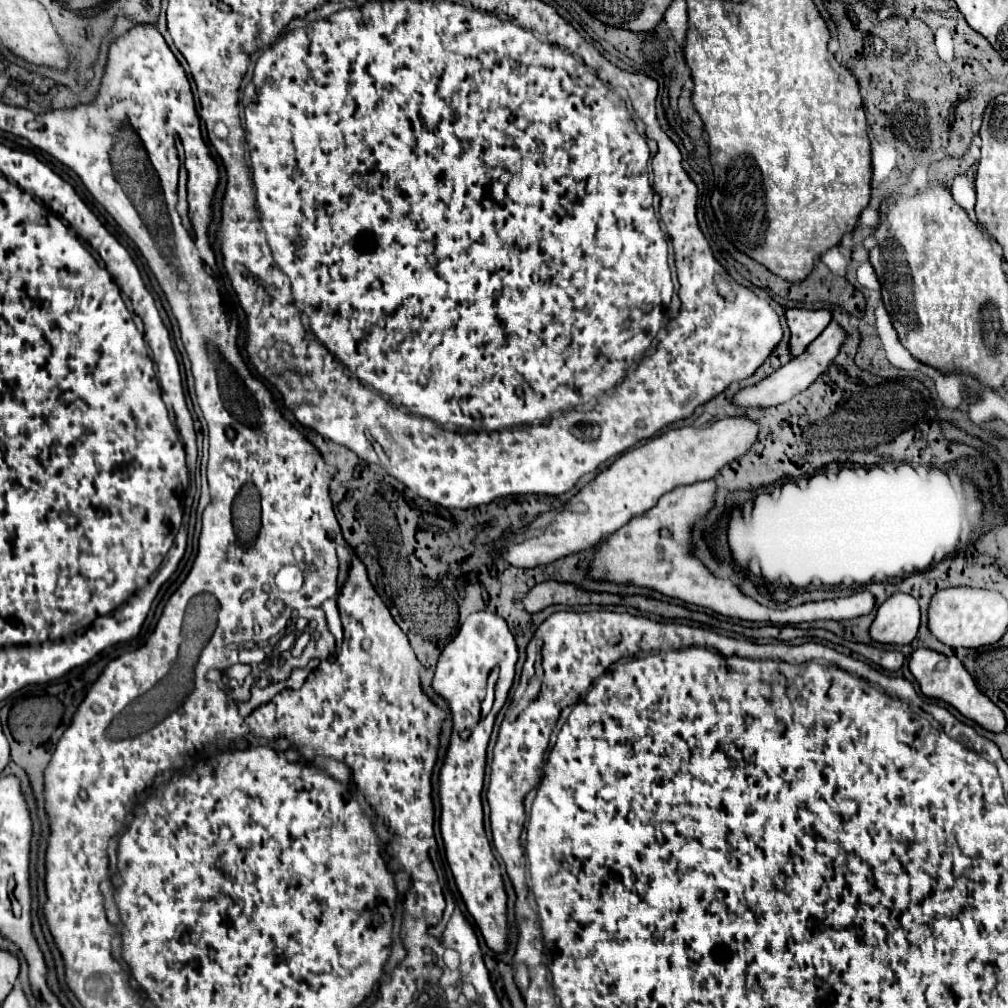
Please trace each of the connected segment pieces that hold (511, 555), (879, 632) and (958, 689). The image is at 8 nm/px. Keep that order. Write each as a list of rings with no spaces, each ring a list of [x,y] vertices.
[[[721,417],[703,429],[669,429],[641,447],[625,451],[609,469],[601,471],[585,489],[571,497],[563,513],[559,509],[543,513],[531,527],[525,527],[519,535],[511,535],[503,555],[515,567],[535,567],[593,547],[603,537],[627,525],[635,515],[643,515],[655,507],[667,491],[713,479],[721,467],[733,459],[741,459],[751,449],[751,443],[757,441],[757,435],[759,425],[749,417]]]
[[[893,593],[879,609],[871,625],[871,637],[879,643],[907,645],[915,639],[921,623],[921,611],[915,597]]]
[[[917,649],[909,657],[909,669],[911,669],[913,677],[917,679],[917,683],[921,687],[921,693],[925,697],[933,697],[933,699],[941,699],[941,701],[949,703],[963,717],[979,723],[987,731],[993,731],[993,733],[1005,731],[1005,715],[1003,715],[1003,711],[985,693],[981,693],[977,689],[973,677],[969,675],[969,671],[963,667],[963,663],[955,655],[947,657],[943,653],[931,651],[931,649]]]

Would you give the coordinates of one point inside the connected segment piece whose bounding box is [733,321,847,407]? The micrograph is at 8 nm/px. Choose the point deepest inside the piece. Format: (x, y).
(800, 372)

